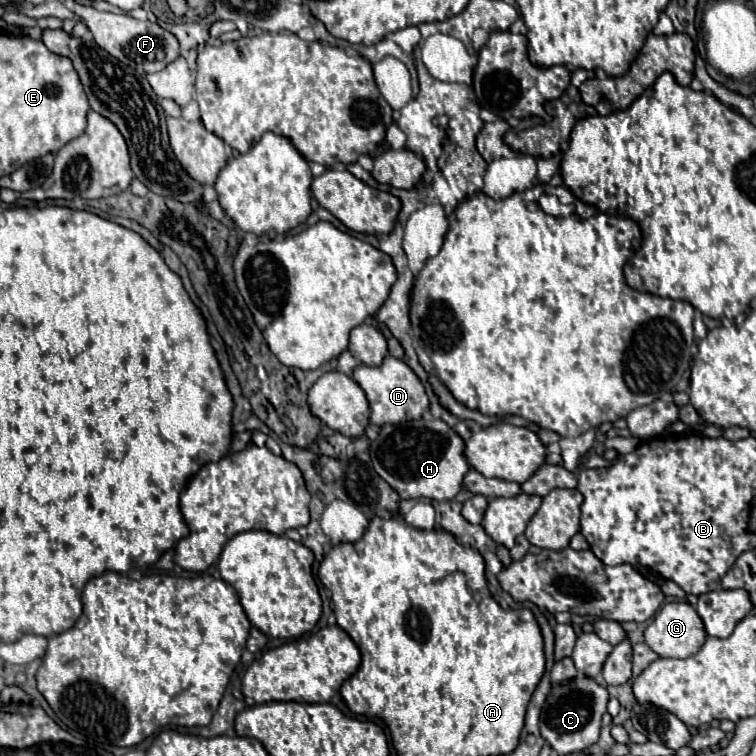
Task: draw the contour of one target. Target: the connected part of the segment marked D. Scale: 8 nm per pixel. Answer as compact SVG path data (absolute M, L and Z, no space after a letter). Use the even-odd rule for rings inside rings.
M387 355L381 365L371 367L371 365L357 365L351 373L353 381L359 383L359 387L365 391L371 417L369 423L373 425L385 425L385 423L399 423L399 421L409 421L415 417L421 417L423 411L429 409L429 399L427 393L419 381L419 377L397 357Z

